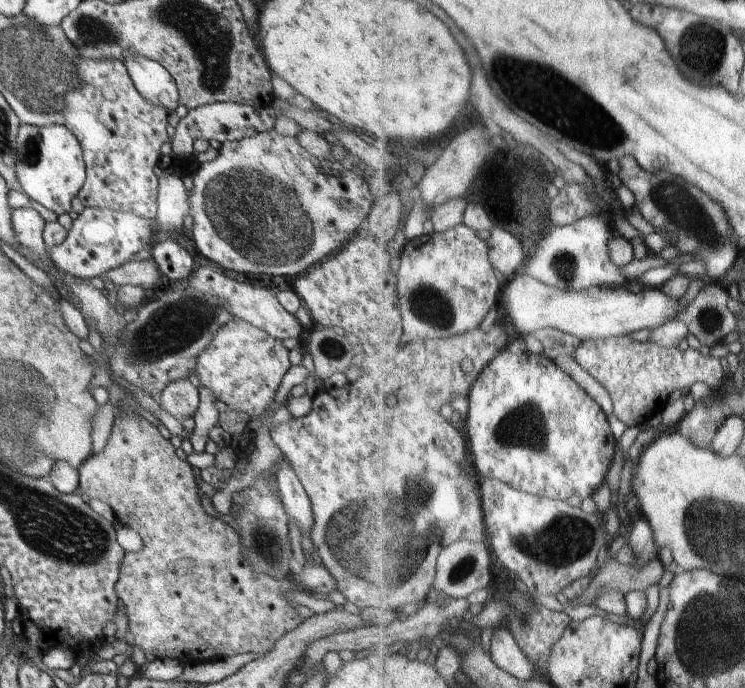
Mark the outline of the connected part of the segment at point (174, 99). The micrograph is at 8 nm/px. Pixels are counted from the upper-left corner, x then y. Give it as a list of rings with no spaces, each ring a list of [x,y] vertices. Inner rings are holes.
[[[128,54],[124,63],[138,94],[142,94],[152,104],[162,106],[166,114],[175,112],[180,104],[178,86],[162,63],[134,54]]]

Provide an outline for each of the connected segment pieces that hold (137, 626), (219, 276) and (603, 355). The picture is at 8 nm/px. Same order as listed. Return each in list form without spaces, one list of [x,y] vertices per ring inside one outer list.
[[[139,414],[132,416],[122,416],[114,421],[110,438],[106,441],[106,446],[97,452],[92,453],[78,469],[79,472],[79,490],[81,493],[86,493],[92,499],[101,500],[105,502],[114,510],[116,508],[116,521],[122,522],[124,526],[132,528],[138,533],[138,536],[142,538],[144,546],[142,550],[138,552],[125,552],[120,570],[119,579],[115,586],[117,598],[122,600],[124,606],[126,606],[126,615],[128,617],[130,634],[134,638],[134,644],[144,652],[144,654],[154,654],[154,656],[160,659],[174,658],[181,661],[183,666],[200,664],[200,662],[215,661],[222,658],[230,658],[230,656],[236,656],[236,654],[260,654],[260,652],[266,653],[273,648],[274,644],[280,640],[280,637],[287,632],[290,632],[293,628],[296,628],[299,624],[302,624],[304,620],[296,611],[296,604],[288,601],[283,593],[285,591],[301,592],[301,588],[298,587],[292,579],[280,579],[270,578],[264,576],[260,572],[254,572],[250,568],[250,564],[246,564],[246,560],[242,558],[242,552],[240,552],[240,535],[237,531],[230,526],[227,522],[222,521],[219,517],[212,517],[204,512],[202,504],[200,502],[200,496],[198,496],[200,490],[195,481],[195,476],[192,473],[190,463],[181,460],[175,451],[174,443],[164,435],[160,435],[160,431],[156,426],[153,426],[148,420],[141,417]]]
[[[210,266],[196,268],[186,281],[180,283],[183,285],[189,283],[192,288],[198,288],[202,292],[210,292],[216,298],[222,298],[232,314],[236,314],[236,317],[250,322],[260,330],[265,330],[272,338],[277,338],[277,340],[300,339],[302,324],[278,302],[275,295],[265,288],[253,286],[251,283],[238,282],[224,275],[222,270],[218,272],[216,268],[210,268]]]
[[[628,335],[588,339],[573,351],[573,355],[577,362],[609,391],[614,404],[615,416],[630,428],[656,422],[659,415],[675,400],[674,392],[692,388],[698,382],[707,383],[711,389],[721,390],[729,374],[722,357],[706,356],[701,349],[689,348],[684,351],[678,347],[666,347],[652,340],[640,342]]]

